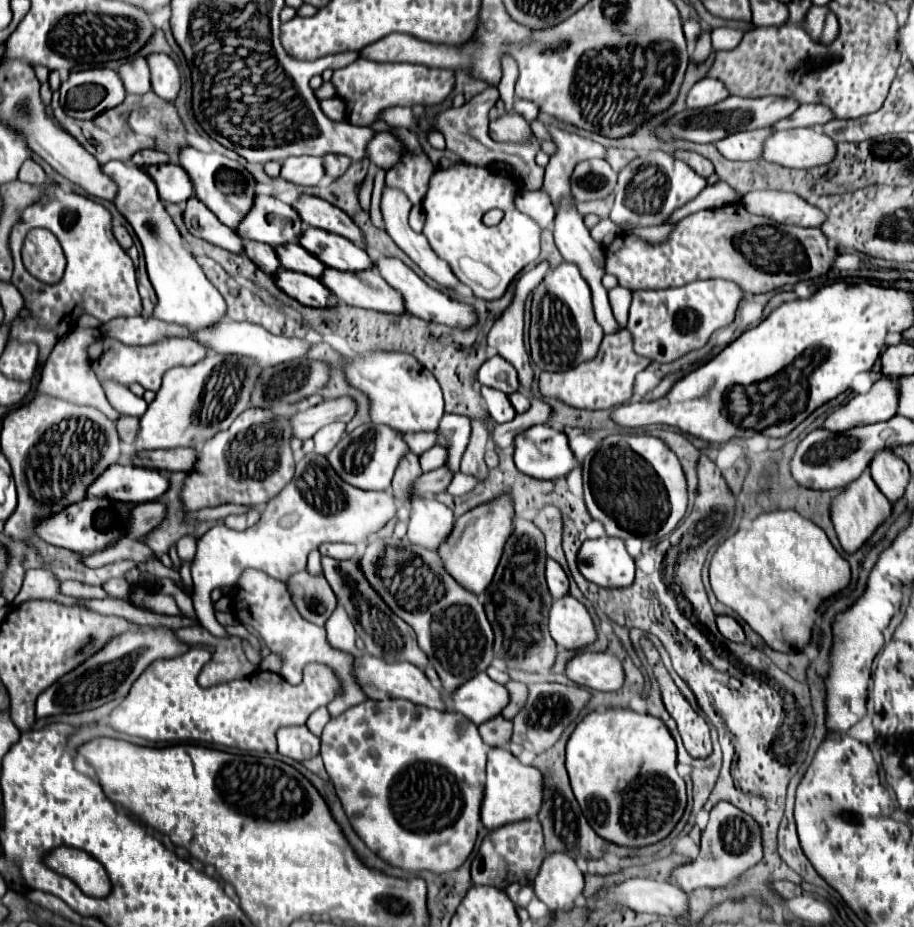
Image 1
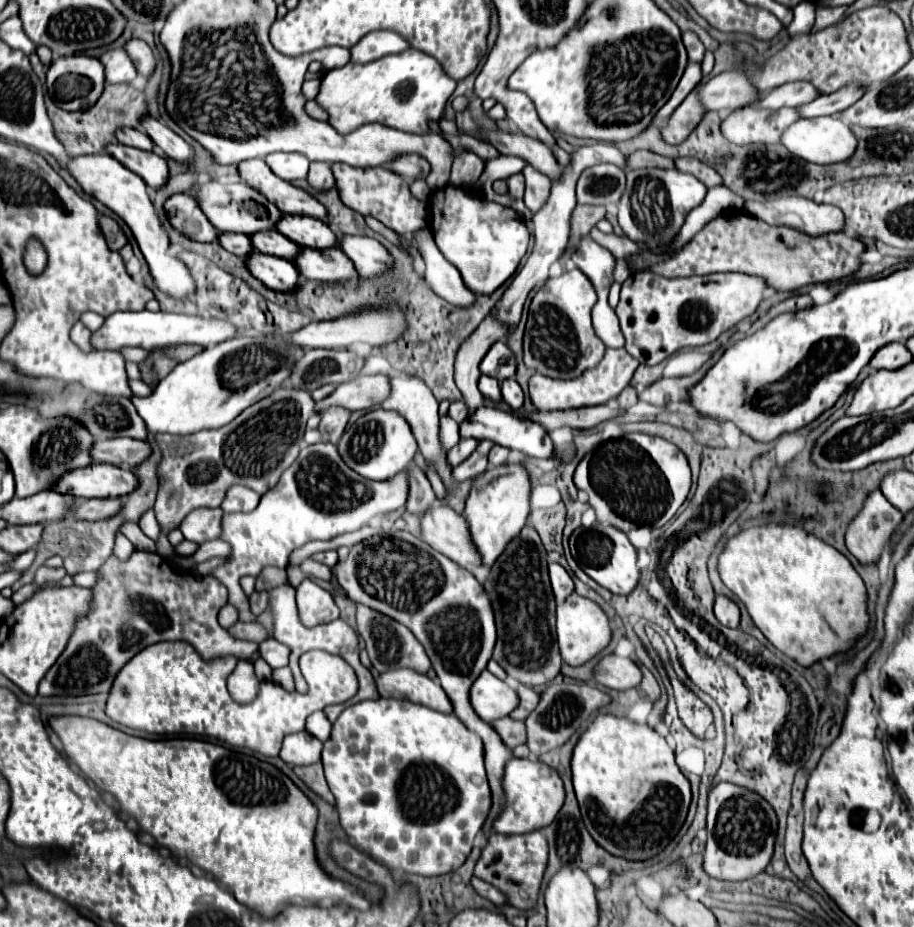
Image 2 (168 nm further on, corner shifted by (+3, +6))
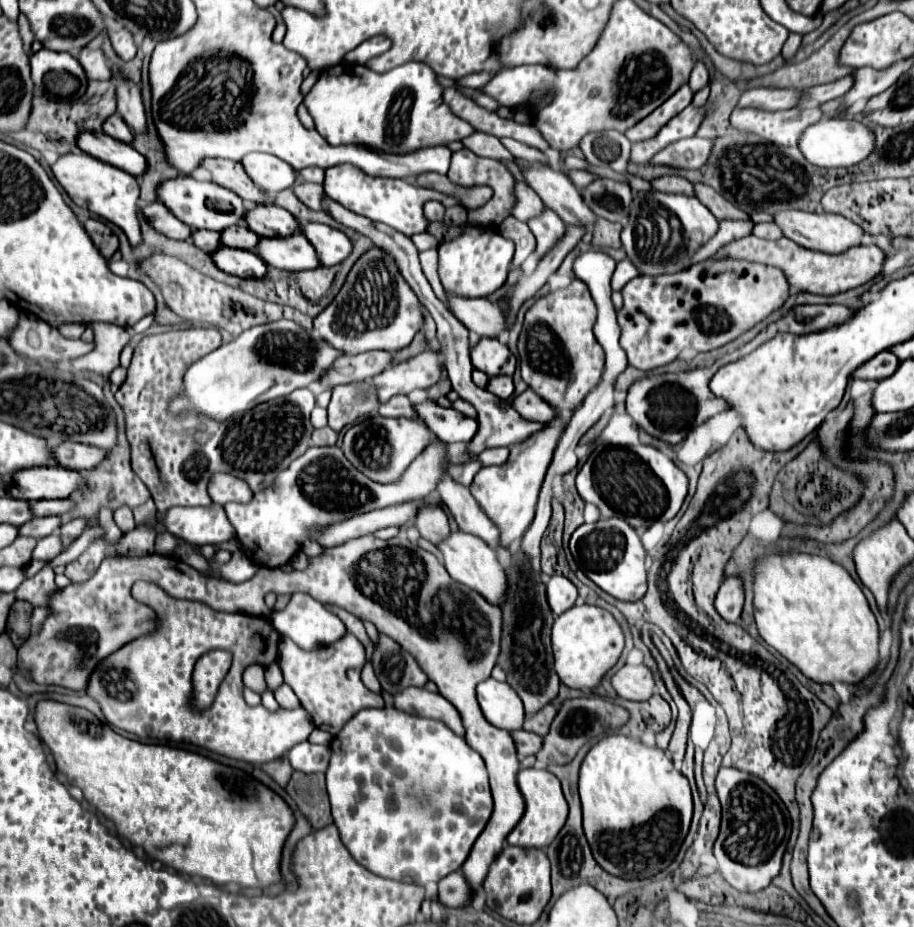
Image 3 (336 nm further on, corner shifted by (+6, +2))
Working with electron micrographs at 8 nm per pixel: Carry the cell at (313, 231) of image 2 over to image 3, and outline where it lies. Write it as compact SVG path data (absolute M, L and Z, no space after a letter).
M255 205L245 213L245 223L259 237L287 237L299 229L297 219L277 205Z

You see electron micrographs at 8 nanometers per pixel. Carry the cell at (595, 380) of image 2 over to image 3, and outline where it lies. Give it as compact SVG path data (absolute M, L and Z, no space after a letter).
M531 389L523 391L521 395L517 395L513 399L513 407L515 411L525 417L527 421L535 421L535 423L547 423L547 419L553 417L553 407L549 407L539 395L535 395Z

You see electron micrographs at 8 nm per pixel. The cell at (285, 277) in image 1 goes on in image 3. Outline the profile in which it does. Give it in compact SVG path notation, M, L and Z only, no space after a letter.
M219 247L217 251L211 253L213 263L229 273L229 275L237 275L237 277L263 277L267 271L267 265L251 251L237 251L231 247Z

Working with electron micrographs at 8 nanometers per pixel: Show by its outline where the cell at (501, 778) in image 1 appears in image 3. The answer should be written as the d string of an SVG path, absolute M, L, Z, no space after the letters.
M521 769L519 771L519 789L525 797L525 815L517 823L517 827L509 833L507 843L517 845L523 849L535 847L535 849L545 849L553 843L557 833L567 821L567 801L561 791L561 783L555 779L553 773L545 769Z

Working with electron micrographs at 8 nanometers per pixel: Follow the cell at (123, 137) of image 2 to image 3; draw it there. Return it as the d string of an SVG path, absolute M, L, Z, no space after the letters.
M121 115L109 117L109 119L103 123L103 131L105 131L109 137L119 139L119 141L123 141L123 143L131 143L131 139L133 139L133 133L129 131L129 127L127 127L127 123L121 119Z

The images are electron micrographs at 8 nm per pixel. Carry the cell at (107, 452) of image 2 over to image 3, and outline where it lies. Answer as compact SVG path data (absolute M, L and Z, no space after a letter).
M65 441L61 445L55 445L51 449L51 457L65 469L73 469L73 471L83 471L83 469L91 469L95 467L103 457L107 455L105 449L97 449L97 447L89 447L89 445L81 445L81 443L71 443Z

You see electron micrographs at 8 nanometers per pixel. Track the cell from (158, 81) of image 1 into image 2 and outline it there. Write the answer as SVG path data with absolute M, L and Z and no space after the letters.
M132 39L126 43L124 47L132 59L132 63L136 65L136 71L142 75L142 77L150 77L154 73L154 67L156 67L156 59L154 59L154 53L152 49L148 47L146 41L140 41L140 39Z

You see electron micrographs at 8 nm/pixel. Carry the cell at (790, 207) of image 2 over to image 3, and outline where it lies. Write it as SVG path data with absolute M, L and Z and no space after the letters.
M791 209L791 211L775 213L775 223L781 227L783 235L795 241L797 245L813 251L831 253L831 255L837 255L851 247L861 245L861 237L863 237L863 229L857 223L849 221L843 215L833 215L833 213L807 213L807 211Z

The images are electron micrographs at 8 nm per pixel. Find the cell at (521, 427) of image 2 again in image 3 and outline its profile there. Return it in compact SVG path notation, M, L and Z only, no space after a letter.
M427 399L419 405L413 405L413 409L421 417L421 421L435 433L435 437L441 439L443 443L469 441L477 433L477 421L471 417L459 415L451 407L447 409Z

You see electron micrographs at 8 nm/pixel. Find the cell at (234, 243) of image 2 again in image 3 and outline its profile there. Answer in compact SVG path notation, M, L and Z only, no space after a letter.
M197 229L191 233L191 241L195 247L203 249L205 253L213 253L221 243L219 243L219 233L217 231L207 231L207 229Z

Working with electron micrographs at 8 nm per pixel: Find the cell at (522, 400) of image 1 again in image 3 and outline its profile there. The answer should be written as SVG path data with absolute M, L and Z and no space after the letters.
M497 375L497 377L491 377L487 387L485 387L489 393L497 395L499 399L509 399L513 395L513 379L507 377L507 375Z

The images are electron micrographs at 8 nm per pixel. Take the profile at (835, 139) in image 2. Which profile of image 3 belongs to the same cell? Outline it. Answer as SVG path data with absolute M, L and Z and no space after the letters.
M823 119L815 127L805 129L799 141L799 149L807 161L817 167L851 167L873 153L875 135L865 123L855 119Z

